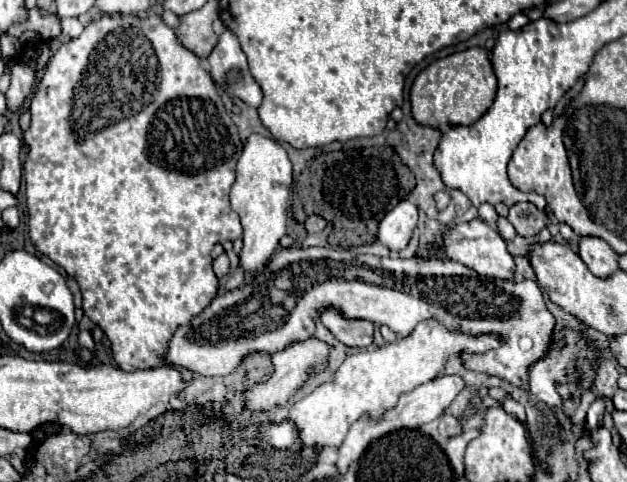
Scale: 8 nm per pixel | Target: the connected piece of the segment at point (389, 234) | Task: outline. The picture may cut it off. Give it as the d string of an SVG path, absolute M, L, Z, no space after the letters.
M402 200L392 212L382 218L378 226L378 240L392 252L400 252L408 246L416 224L418 208L410 200Z

